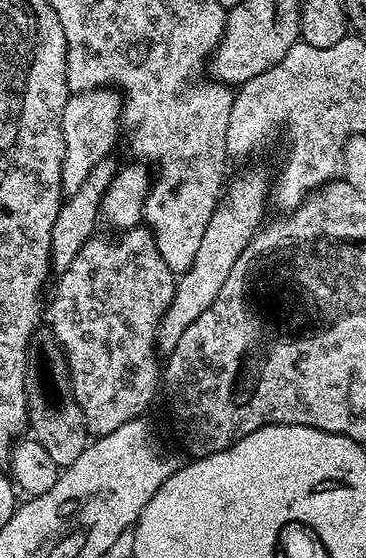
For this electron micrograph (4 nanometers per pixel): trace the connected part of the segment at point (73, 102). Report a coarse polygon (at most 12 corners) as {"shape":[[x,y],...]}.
{"shape":[[116,88],[63,107],[61,191],[83,187],[121,129]]}

